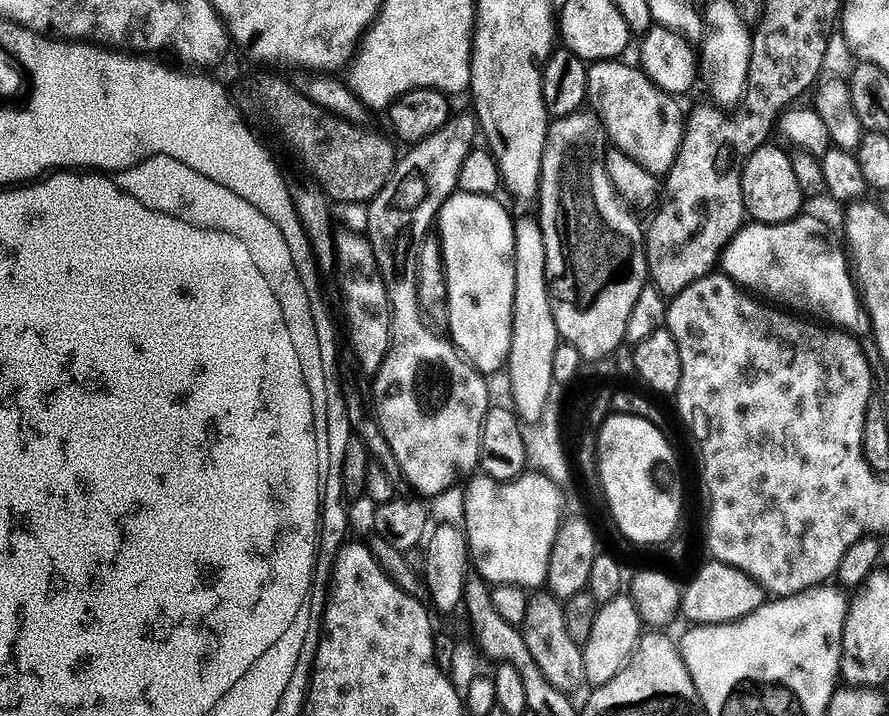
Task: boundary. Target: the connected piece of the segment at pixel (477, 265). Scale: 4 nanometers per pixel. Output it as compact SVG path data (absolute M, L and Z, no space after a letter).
M457 190L451 198L442 206L438 217L438 239L442 249L442 259L444 262L444 274L448 277L448 323L447 329L452 330L450 335L451 343L466 357L467 361L481 374L488 372L505 371L508 363L508 356L512 352L512 321L516 318L516 282L518 279L518 269L516 267L516 225L514 216L511 216L502 205L499 204L496 196L479 196Z

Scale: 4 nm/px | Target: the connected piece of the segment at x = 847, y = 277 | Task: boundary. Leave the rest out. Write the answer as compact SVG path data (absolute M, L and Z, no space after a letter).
M801 214L795 220L785 224L752 222L741 228L740 233L728 243L728 247L722 253L723 275L729 276L734 283L749 293L760 298L767 298L793 313L819 318L849 334L867 333L870 328L868 313L862 303L862 293L841 233L839 231L836 233L826 221L808 215Z

